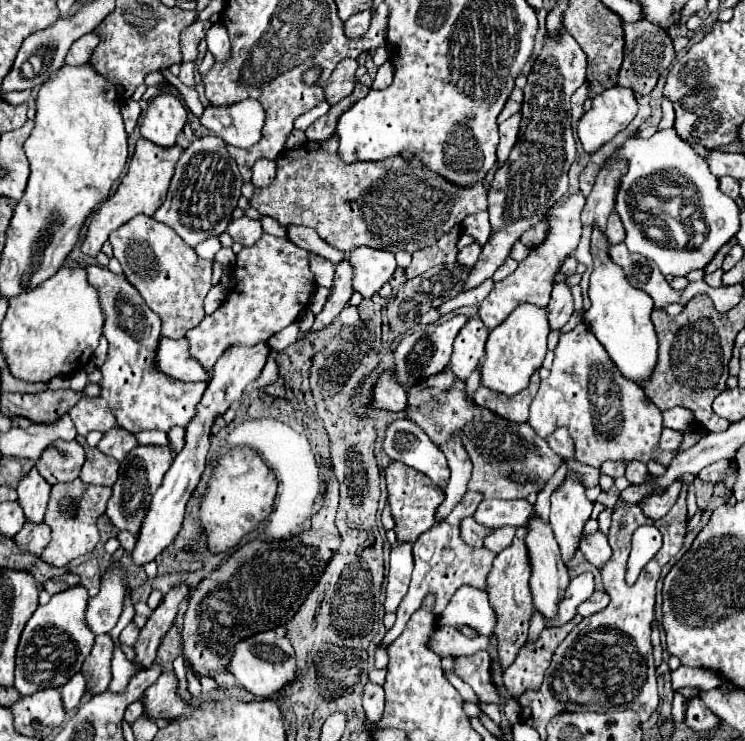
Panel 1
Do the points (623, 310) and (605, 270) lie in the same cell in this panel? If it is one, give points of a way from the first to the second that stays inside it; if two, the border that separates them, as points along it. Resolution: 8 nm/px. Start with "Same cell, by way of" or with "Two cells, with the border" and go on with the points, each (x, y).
Same cell, by way of (610, 290)

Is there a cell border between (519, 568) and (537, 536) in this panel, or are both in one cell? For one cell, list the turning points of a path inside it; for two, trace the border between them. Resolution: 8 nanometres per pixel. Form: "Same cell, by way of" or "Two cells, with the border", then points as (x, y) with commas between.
Two cells, with the border (527, 527), (525, 545), (527, 548), (527, 559), (529, 560), (531, 566), (531, 576), (529, 583), (535, 609)

